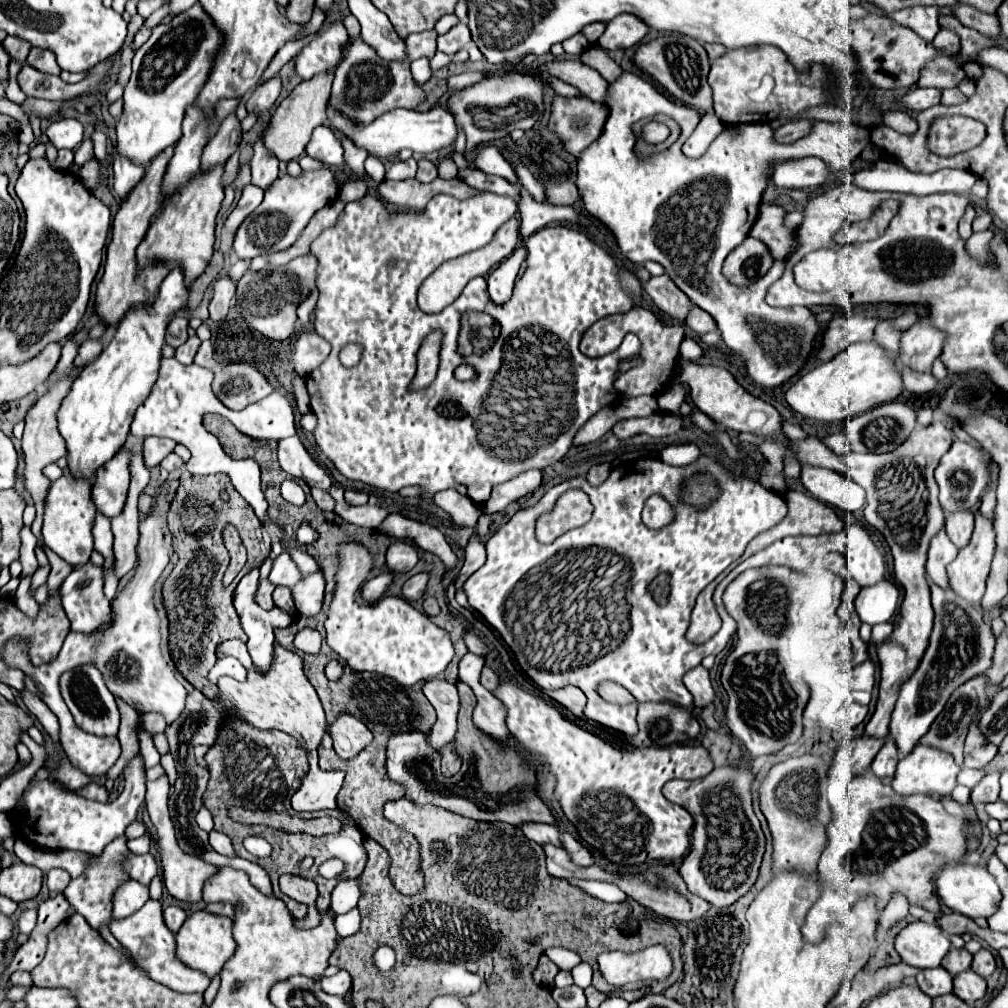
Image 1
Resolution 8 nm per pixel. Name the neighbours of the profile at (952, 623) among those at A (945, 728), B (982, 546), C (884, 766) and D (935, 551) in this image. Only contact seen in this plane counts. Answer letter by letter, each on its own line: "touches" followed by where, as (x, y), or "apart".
A: touches (946, 702)
B: touches (963, 599)
C: touches (895, 744)
D: touches (938, 585)

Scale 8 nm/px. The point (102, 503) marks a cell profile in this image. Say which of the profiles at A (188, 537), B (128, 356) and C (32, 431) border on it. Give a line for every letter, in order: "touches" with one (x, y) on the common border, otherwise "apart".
A: apart
B: touches (109, 459)
C: apart

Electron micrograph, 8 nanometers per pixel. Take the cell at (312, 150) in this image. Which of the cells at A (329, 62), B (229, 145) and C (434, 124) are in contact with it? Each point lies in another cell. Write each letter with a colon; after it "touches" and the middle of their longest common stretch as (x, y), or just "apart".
A: apart
B: apart
C: touches (332, 130)

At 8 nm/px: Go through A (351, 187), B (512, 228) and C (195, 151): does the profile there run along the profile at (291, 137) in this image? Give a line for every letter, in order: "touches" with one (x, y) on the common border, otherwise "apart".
A: apart
B: apart
C: apart

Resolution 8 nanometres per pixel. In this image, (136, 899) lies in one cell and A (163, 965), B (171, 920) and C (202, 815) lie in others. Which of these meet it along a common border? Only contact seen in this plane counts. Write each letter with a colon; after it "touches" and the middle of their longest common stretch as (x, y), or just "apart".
A: touches (129, 915)
B: apart
C: apart

